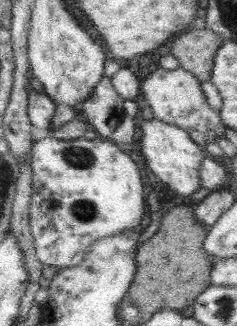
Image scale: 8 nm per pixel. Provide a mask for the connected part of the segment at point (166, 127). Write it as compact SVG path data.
M157 119L144 120L141 123L142 137L141 153L146 165L159 176L159 180L173 190L175 194L188 197L197 192L201 187L201 167L204 164L207 152L200 144L193 140L189 131L183 130L180 126L169 124Z

